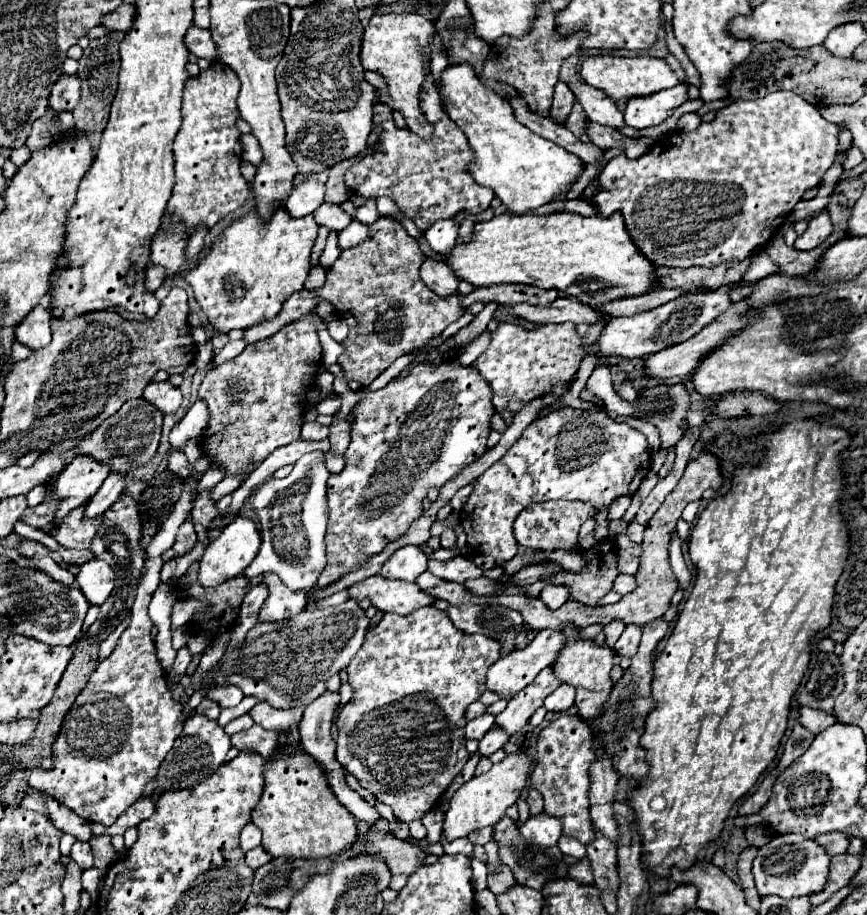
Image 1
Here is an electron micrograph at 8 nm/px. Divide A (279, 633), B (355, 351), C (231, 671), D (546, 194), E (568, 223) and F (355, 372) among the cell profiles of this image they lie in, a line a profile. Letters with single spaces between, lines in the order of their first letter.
A C
B F
D
E

